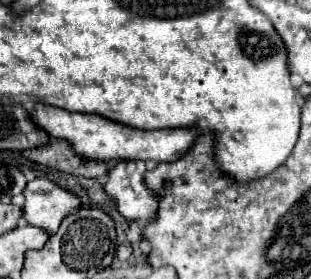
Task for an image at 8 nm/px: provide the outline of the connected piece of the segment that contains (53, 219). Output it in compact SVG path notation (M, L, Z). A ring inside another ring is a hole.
M46 178L30 180L22 194L26 198L22 206L22 216L30 226L42 228L48 234L54 234L66 214L72 208L80 206L80 200L74 194L62 190Z

